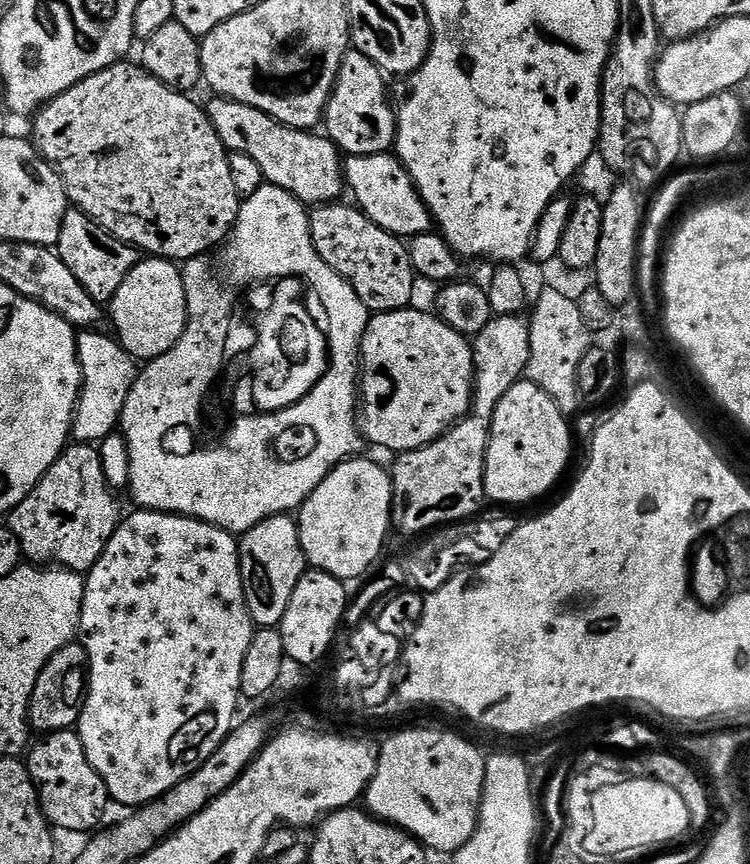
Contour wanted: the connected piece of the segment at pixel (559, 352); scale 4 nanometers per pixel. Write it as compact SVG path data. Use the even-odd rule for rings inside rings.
M548 288L536 300L536 309L528 320L530 330L530 362L527 379L538 385L550 398L554 398L554 406L565 418L572 418L582 401L578 394L578 366L582 366L582 358L586 358L588 349L593 347L594 336L586 328L582 320L577 301L556 288Z

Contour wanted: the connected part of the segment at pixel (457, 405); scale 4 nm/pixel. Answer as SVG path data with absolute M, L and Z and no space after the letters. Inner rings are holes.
M409 306L397 312L375 313L369 319L362 338L358 381L358 400L362 407L358 412L358 423L369 445L381 444L392 454L425 448L459 424L472 407L474 358L469 337L446 326L439 316L428 312L419 312L416 306Z

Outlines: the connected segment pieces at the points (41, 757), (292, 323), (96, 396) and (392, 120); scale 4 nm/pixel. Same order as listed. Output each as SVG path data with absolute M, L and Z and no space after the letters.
M72 730L50 732L37 740L40 741L37 744L35 741L27 753L26 763L28 772L36 783L40 806L44 809L49 825L57 829L65 828L68 832L91 833L99 829L104 807L110 804L110 797L102 778L96 773L94 766L90 766L79 735Z
M283 277L272 303L278 308L262 320L260 344L254 350L256 394L253 405L261 413L276 412L300 401L319 382L328 367L328 344L323 327L312 318L302 302L303 283L295 277Z
M84 330L76 338L78 362L82 370L82 386L80 387L80 401L76 403L76 417L72 420L71 439L77 444L99 445L101 440L119 429L126 398L130 398L130 390L138 375L138 361L122 347L120 341L111 335L108 337L99 336L100 334L96 330Z
M350 50L342 58L332 97L322 121L326 135L341 153L348 156L382 156L393 151L396 142L396 113L388 101L385 73L366 54Z

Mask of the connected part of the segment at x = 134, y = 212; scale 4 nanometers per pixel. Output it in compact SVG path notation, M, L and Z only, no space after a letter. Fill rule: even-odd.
M121 62L98 74L90 74L90 78L70 86L70 90L58 94L58 98L45 104L39 112L35 113L34 119L31 121L33 124L30 139L36 149L40 151L41 156L55 168L57 174L62 178L64 188L68 191L69 201L81 212L85 212L95 224L105 228L123 244L130 244L141 253L173 262L183 262L192 260L195 256L204 256L215 244L220 246L227 241L232 227L236 225L236 216L240 213L242 198L234 190L234 178L230 178L230 162L228 161L230 153L218 138L207 111L201 105L199 108L191 100L193 98L191 95L178 92L175 88L168 88L161 80L149 74L139 63L128 63Z

